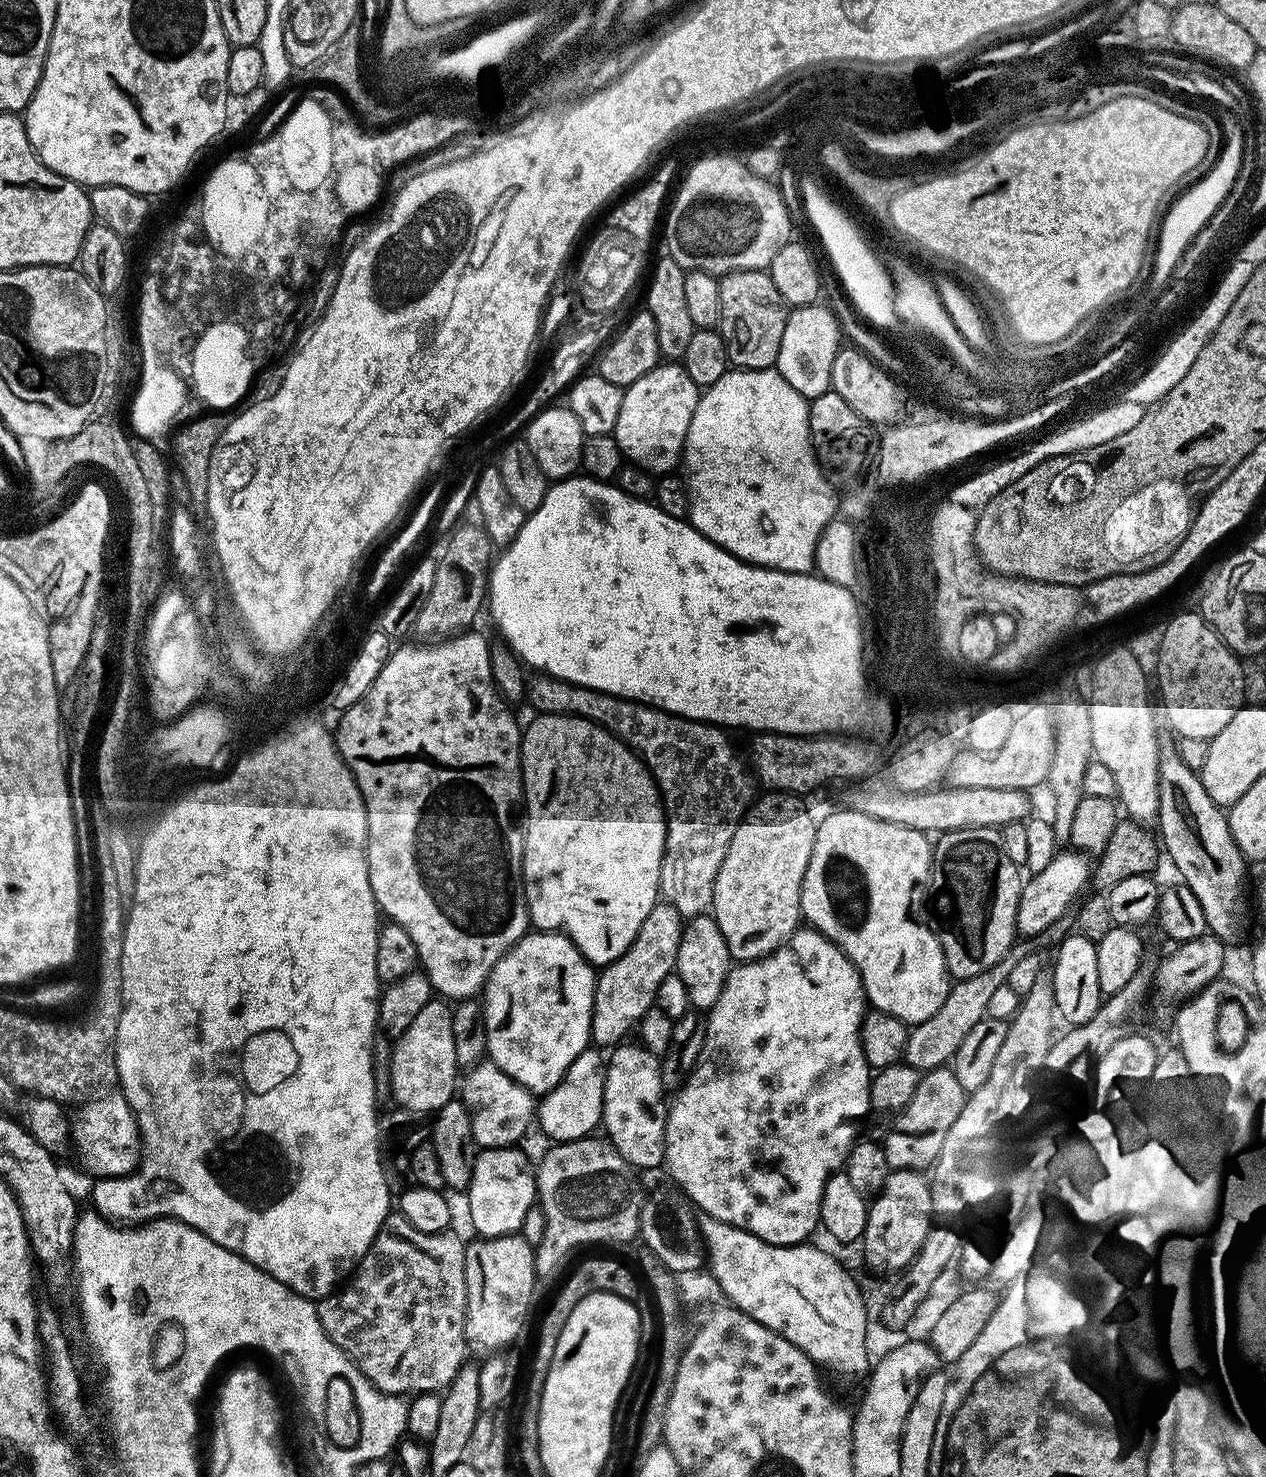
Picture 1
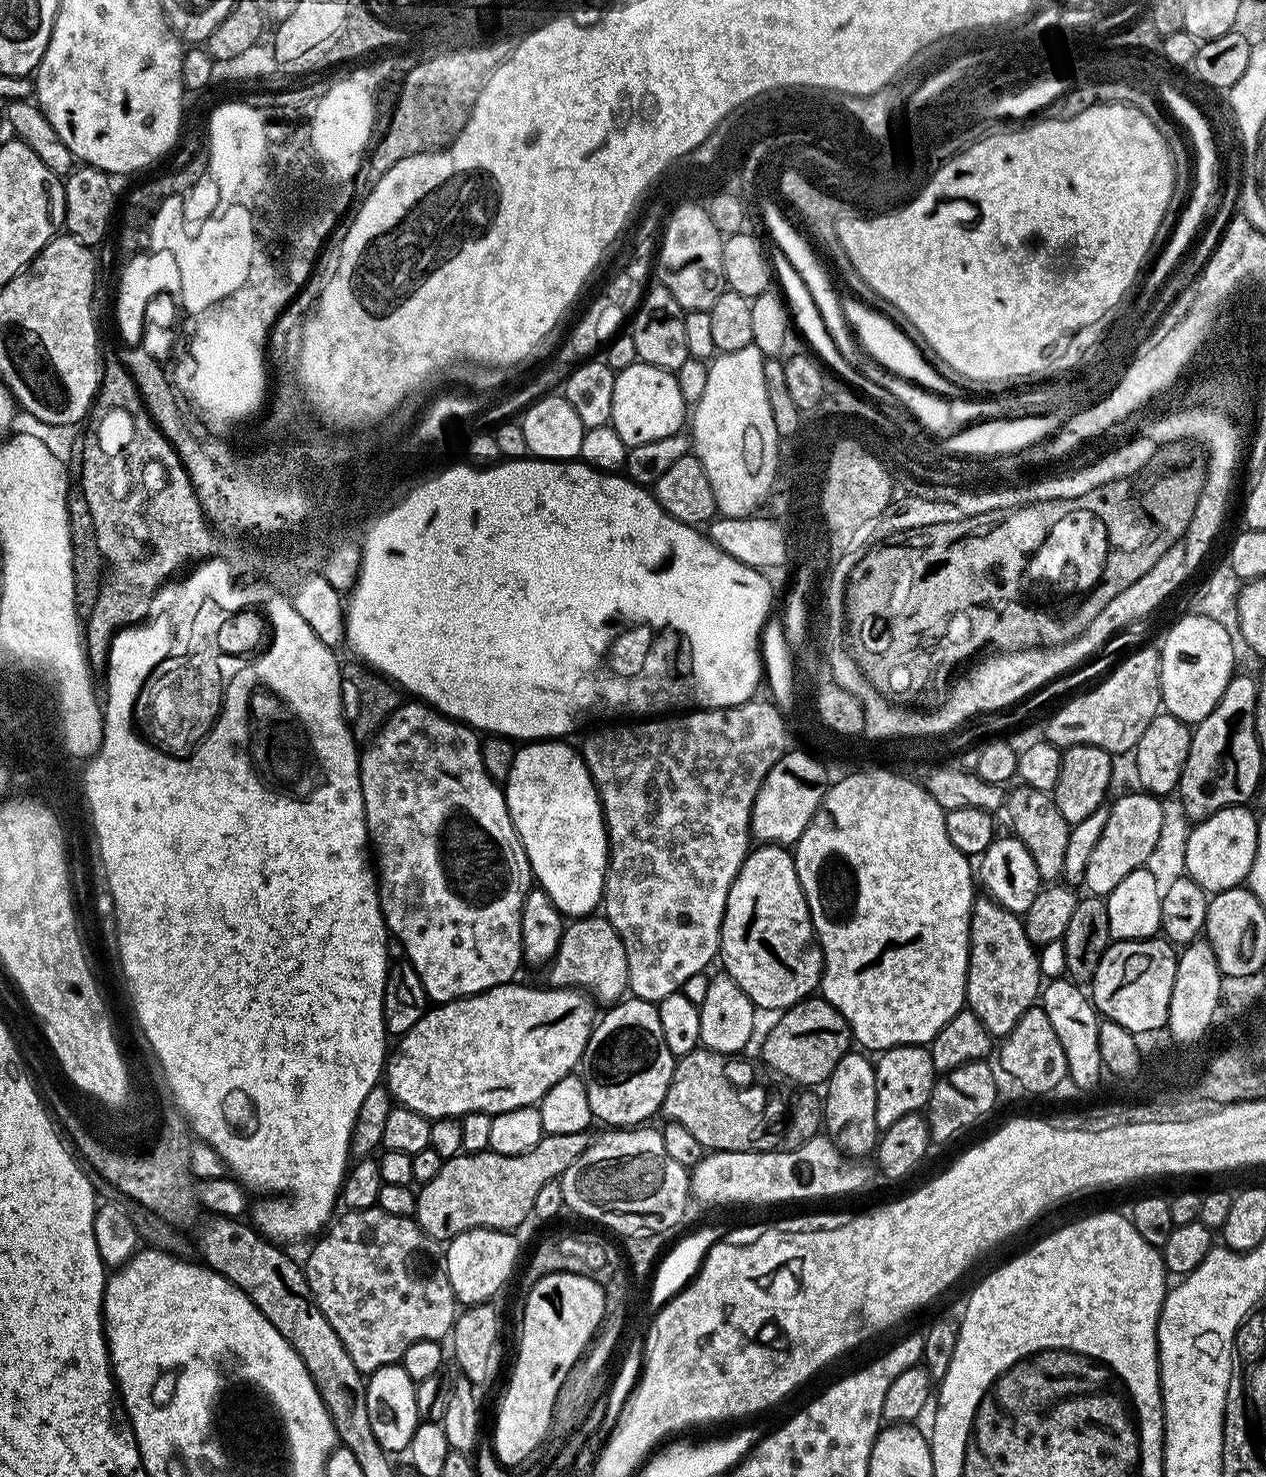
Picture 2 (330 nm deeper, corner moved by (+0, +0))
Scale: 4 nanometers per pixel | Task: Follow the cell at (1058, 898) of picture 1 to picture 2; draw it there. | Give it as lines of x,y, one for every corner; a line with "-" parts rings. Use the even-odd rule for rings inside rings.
1143,790
1128,792
1116,801
1111,801
1106,818
1106,830
1102,830
1102,838
1098,838
1098,846
1094,846
1094,854
1090,854
1090,863
1086,865
1084,884
1093,896
1107,898
1134,870
1145,867
1150,852
1154,850
1162,831
1162,804
1155,796
1149,796

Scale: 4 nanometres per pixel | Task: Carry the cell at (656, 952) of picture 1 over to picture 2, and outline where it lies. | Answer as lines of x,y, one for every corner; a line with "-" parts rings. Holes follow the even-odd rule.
603,915
573,919
565,927
558,950
547,965
547,983
554,988
578,988
591,994
604,1006
611,1006
628,992
628,963
622,938

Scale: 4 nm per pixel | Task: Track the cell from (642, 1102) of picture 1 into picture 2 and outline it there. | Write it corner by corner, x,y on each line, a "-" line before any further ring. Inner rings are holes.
624,998
605,1012
608,1013
603,1013
591,1029
578,1075
586,1086
586,1098
597,1121
601,1120
604,1126
640,1126
660,1112
677,1057
666,1046
658,1007
653,1001

